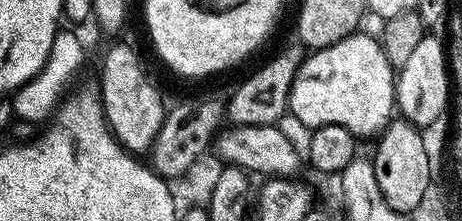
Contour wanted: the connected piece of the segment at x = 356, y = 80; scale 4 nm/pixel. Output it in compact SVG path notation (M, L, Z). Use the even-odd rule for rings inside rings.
M357 31L328 49L309 52L301 60L288 93L288 109L309 130L320 125L341 125L357 139L375 138L393 120L395 99L394 70L379 40Z

